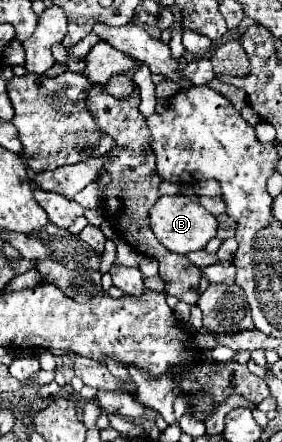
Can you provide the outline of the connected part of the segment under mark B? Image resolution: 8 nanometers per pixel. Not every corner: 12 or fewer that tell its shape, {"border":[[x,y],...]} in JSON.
{"border":[[160,196],[150,228],[170,252],[202,250],[218,220],[198,196]]}

